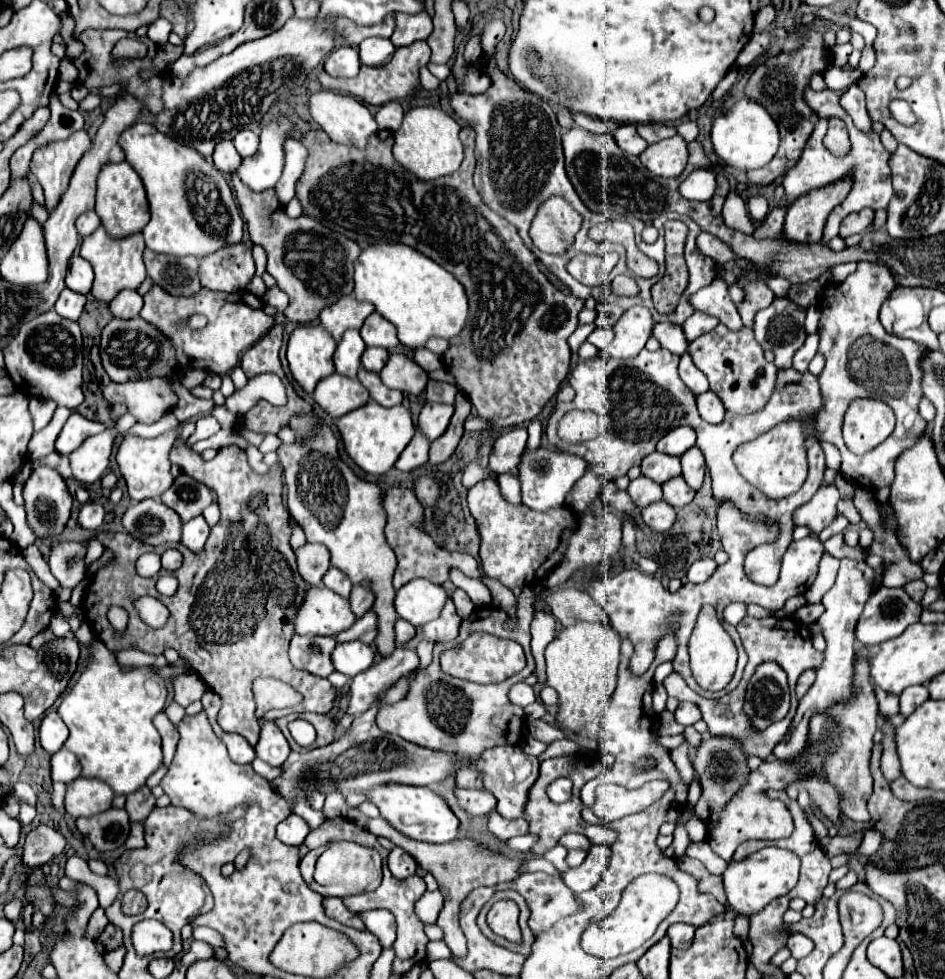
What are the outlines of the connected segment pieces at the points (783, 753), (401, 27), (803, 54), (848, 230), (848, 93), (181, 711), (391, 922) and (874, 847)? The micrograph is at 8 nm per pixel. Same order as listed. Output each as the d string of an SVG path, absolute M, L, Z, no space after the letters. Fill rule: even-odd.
M803 716L801 724L795 730L791 730L791 734L787 734L781 742L777 742L777 746L773 750L773 756L779 758L779 760L797 758L807 746L807 726L809 726L809 718Z
M395 12L395 34L389 38L397 48L409 46L417 40L427 40L433 30L431 16L423 14L399 14Z
M805 32L805 40L801 40L797 54L783 50L777 56L771 56L761 66L757 66L755 72L751 74L745 86L745 96L761 102L771 112L771 116L777 118L777 124L781 128L781 144L775 158L767 166L747 172L747 178L751 184L767 186L775 178L783 176L799 160L803 146L813 132L813 122L817 122L817 116L803 102L803 88L809 84L809 76L813 72L821 72L825 68L827 56L829 56L829 50L823 46L823 36L819 32Z
M859 210L859 212L847 214L847 218L843 218L843 222L841 222L839 236L847 238L853 234L861 234L873 222L873 216L875 216L873 210Z
M851 84L841 94L841 100L839 102L841 102L843 110L847 110L847 114L851 114L853 124L857 126L857 130L863 130L863 132L869 132L871 130L873 120L869 118L867 108L865 108L865 94L859 90L857 84Z
M171 702L171 704L165 708L165 714L169 716L169 720L171 720L173 724L179 724L179 720L185 716L185 708L179 706L177 702Z
M369 910L359 914L371 934L377 936L381 948L391 948L395 942L395 918L389 910Z
M867 832L865 838L863 838L863 848L859 848L857 854L860 854L861 856L871 856L873 852L879 850L881 840L883 840L883 836L881 836L879 832Z

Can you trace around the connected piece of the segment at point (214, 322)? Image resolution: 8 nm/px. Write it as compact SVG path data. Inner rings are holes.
M153 284L151 290L145 296L139 296L137 290L121 290L109 304L109 310L115 318L135 318L141 312L141 318L157 326L169 340L173 340L177 350L177 362L181 368L203 368L215 374L231 372L239 356L253 346L265 332L271 330L275 318L267 316L263 312L263 300L253 298L249 292L237 292L237 294L225 294L225 292L211 292L207 288L201 288L199 294L193 294L191 298L175 298L167 294L161 286ZM193 314L207 314L209 322L203 330L191 330L185 326L185 320Z

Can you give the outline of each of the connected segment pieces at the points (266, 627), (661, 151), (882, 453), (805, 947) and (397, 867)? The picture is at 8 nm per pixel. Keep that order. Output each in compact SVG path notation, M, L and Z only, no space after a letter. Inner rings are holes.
M177 444L170 451L169 459L178 465L183 473L189 474L198 482L207 484L217 492L217 502L221 508L221 520L213 526L205 550L201 554L191 554L181 542L173 548L183 554L183 566L173 572L179 580L179 588L173 596L163 596L155 590L155 576L141 578L135 572L135 562L145 552L165 552L167 546L147 546L127 532L99 532L99 540L105 550L111 548L111 562L101 566L87 588L81 608L85 610L85 620L91 624L93 634L109 648L139 648L147 654L163 654L165 648L175 648L179 656L193 666L199 676L223 698L219 712L219 726L225 732L237 732L245 736L251 746L259 738L259 718L255 716L251 684L259 676L277 678L295 690L299 690L305 700L293 708L271 710L265 720L275 720L285 738L291 744L291 750L303 752L289 734L287 722L293 712L321 712L321 714L301 714L303 720L311 722L317 730L317 740L311 748L327 746L333 742L335 722L325 716L333 708L335 688L327 678L313 676L311 672L297 670L287 656L289 640L293 636L295 612L305 596L305 582L297 574L295 554L289 546L291 524L289 512L283 504L283 482L277 476L259 476L251 470L247 454L237 446L223 446L217 456L205 462L197 452L187 450L187 444ZM141 596L153 596L161 600L169 610L169 620L165 628L153 630L139 620L133 602ZM109 606L121 606L129 612L127 630L117 636L111 624L107 622ZM285 716L285 718L281 718ZM279 718L279 720L277 720Z
M673 136L663 142L651 144L639 158L643 166L653 174L675 178L683 172L687 164L687 142L681 136Z
M859 262L857 270L843 282L829 282L823 288L823 296L819 302L823 318L819 318L821 322L817 334L821 338L819 352L825 358L825 368L819 374L823 406L809 418L811 434L817 442L835 444L841 452L841 472L869 490L891 486L899 454L915 446L915 440L919 440L929 428L929 422L919 416L919 400L923 398L923 370L919 370L919 358L927 356L927 348L917 342L887 334L879 322L879 308L895 288L895 278L891 276L891 270L887 266ZM867 396L891 406L897 418L897 426L885 442L881 442L871 452L857 456L845 446L841 426L847 406L855 398Z
M793 934L787 940L787 948L789 948L793 958L805 958L813 950L813 942L807 936L803 936L803 934Z
M397 846L389 852L389 856L387 856L387 866L389 866L391 874L393 874L395 878L399 878L399 880L415 874L415 870L417 870L415 858L413 858L411 854L407 854L405 850L397 848Z

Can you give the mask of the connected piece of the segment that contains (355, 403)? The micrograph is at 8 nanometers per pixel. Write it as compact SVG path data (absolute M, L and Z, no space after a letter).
M331 374L319 380L315 392L315 402L335 420L343 414L363 406L369 402L369 392L353 378L345 378L341 374Z

